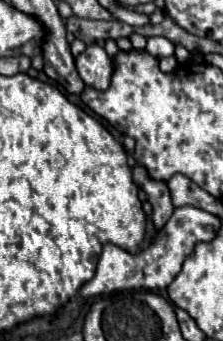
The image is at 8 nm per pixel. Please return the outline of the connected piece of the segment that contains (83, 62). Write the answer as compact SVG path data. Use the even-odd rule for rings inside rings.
M97 43L89 45L75 59L75 63L77 63L77 71L87 87L93 87L99 91L109 89L111 77L113 77L113 63L101 45L97 45Z

